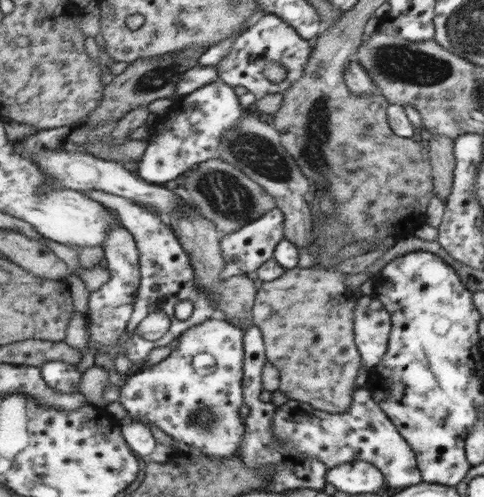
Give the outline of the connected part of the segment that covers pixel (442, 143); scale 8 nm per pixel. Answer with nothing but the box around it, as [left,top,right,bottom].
[431,135,454,201]

